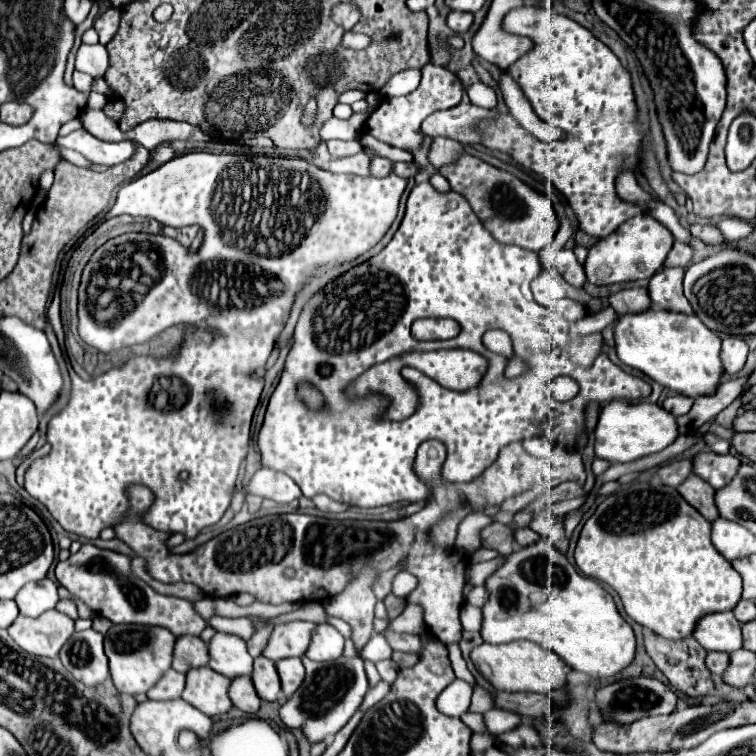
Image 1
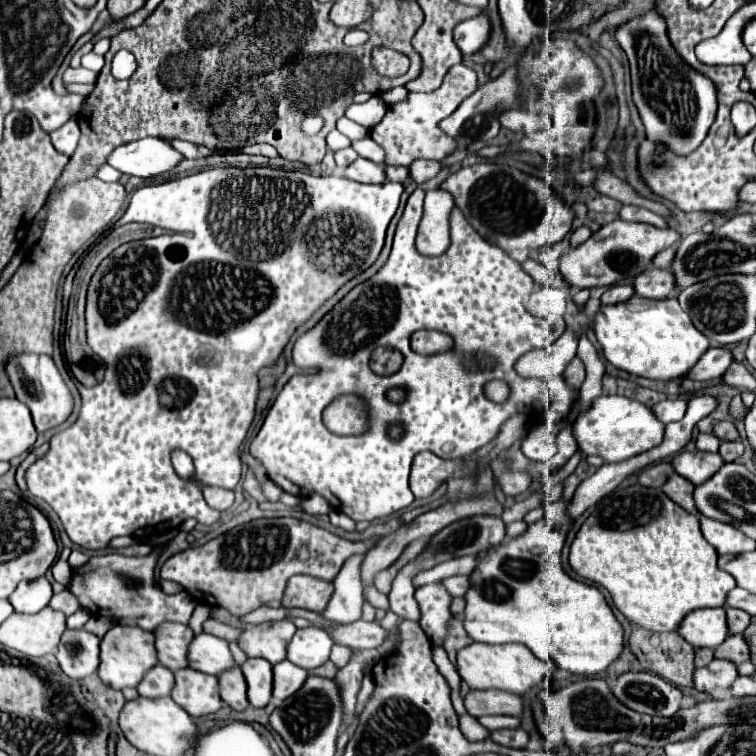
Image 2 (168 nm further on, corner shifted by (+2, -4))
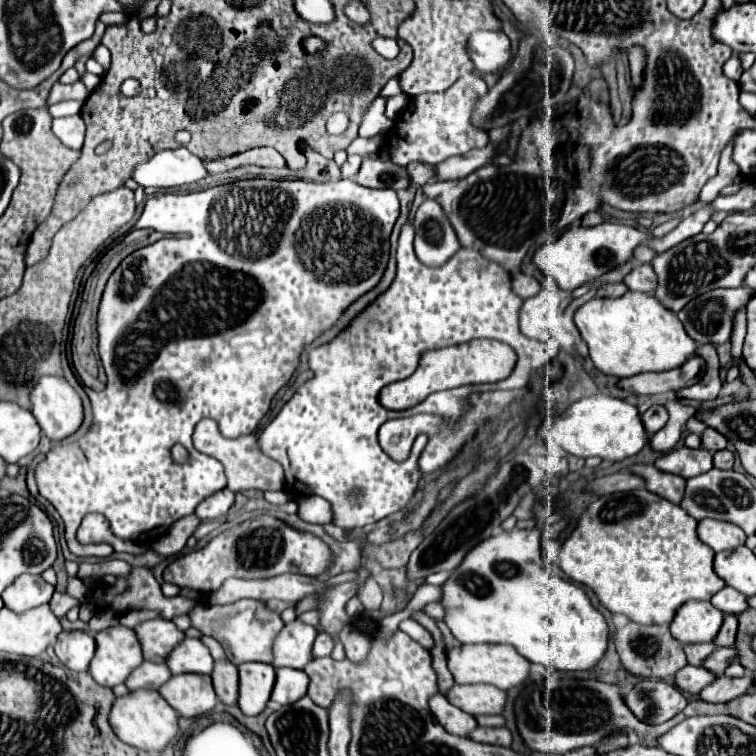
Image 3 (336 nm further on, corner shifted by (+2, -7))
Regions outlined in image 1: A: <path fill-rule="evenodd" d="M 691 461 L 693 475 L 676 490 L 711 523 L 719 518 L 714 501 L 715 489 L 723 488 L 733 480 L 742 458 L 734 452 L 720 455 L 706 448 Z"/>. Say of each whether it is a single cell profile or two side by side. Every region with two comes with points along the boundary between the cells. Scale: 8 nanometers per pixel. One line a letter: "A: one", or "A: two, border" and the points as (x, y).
A: two, border (693, 473), (704, 480), (715, 488)

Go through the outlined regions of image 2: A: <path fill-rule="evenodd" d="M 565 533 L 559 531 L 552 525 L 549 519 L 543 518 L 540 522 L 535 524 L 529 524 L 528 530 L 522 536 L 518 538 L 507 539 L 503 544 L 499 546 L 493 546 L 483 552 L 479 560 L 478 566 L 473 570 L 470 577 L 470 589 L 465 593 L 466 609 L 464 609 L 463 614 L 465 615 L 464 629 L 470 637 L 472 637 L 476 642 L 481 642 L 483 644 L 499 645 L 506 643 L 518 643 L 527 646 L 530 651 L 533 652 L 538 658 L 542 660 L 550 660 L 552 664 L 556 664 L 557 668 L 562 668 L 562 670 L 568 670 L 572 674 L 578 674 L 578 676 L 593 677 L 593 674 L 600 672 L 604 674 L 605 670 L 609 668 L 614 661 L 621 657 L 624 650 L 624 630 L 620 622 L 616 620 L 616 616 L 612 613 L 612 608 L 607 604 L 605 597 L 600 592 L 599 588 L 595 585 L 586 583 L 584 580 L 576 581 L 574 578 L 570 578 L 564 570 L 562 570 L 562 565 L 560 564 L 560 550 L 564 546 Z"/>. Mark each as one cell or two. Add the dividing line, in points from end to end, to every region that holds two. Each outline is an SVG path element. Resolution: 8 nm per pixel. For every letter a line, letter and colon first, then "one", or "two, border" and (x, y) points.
A: one

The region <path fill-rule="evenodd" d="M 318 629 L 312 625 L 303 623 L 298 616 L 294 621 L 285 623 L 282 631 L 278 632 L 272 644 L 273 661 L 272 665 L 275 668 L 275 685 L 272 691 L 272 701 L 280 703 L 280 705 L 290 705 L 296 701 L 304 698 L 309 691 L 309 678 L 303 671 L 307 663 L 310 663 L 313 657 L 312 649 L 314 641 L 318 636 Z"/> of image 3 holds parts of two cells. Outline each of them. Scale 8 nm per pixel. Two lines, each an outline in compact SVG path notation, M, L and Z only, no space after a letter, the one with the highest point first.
M298 616L294 621L285 623L272 644L273 667L303 670L315 658L312 649L318 632L312 625L303 623Z
M281 667L275 669L275 685L272 701L290 705L304 698L309 691L309 678L303 670Z

